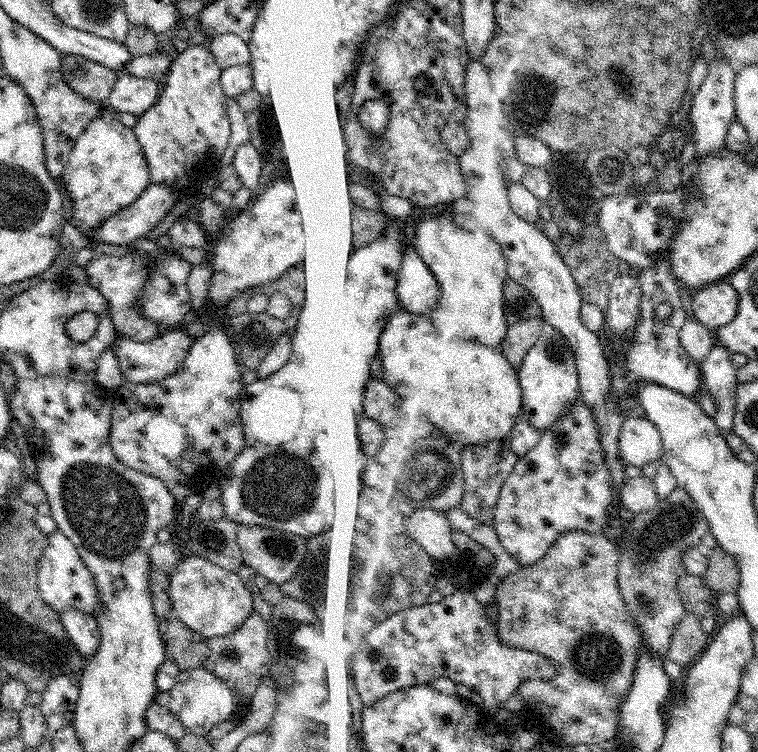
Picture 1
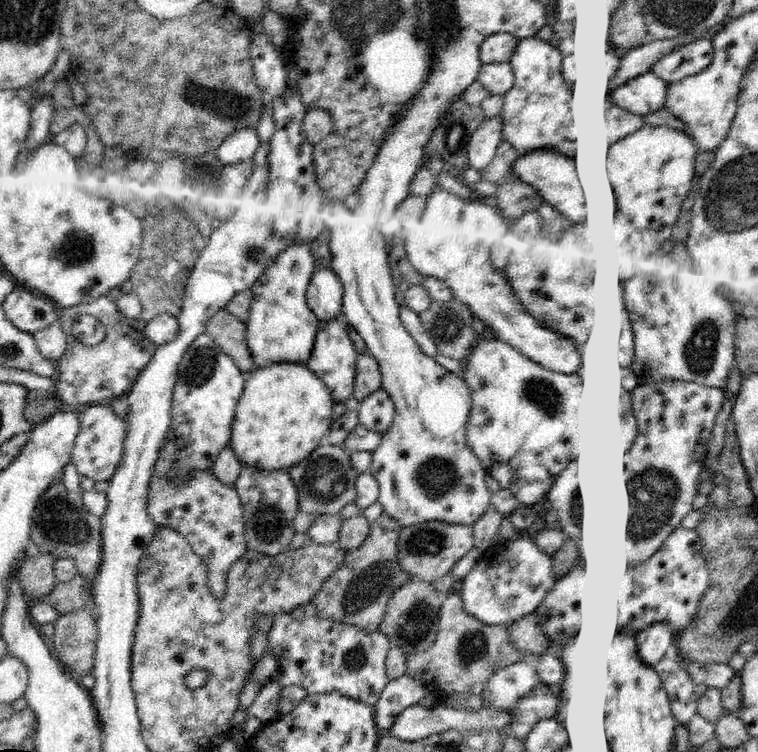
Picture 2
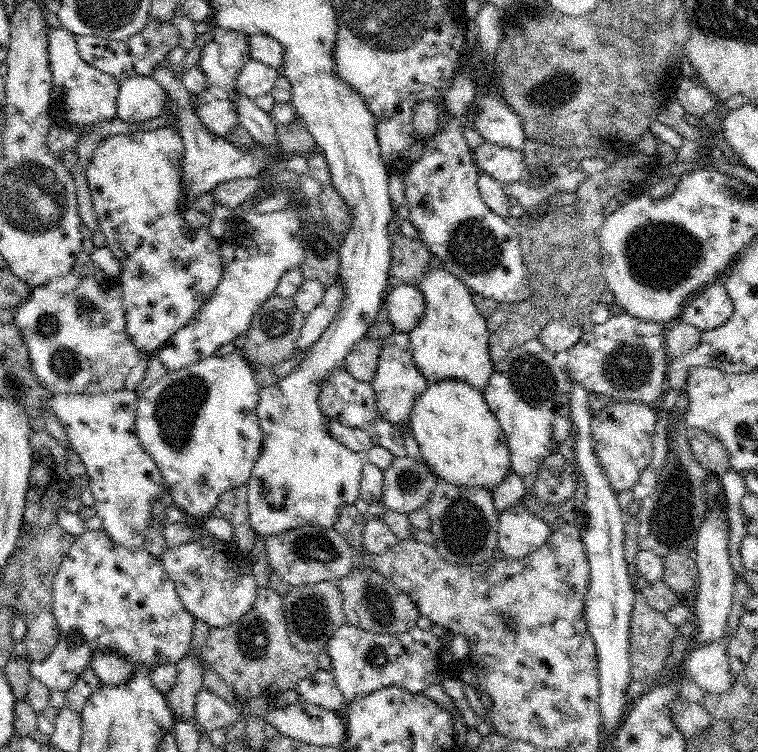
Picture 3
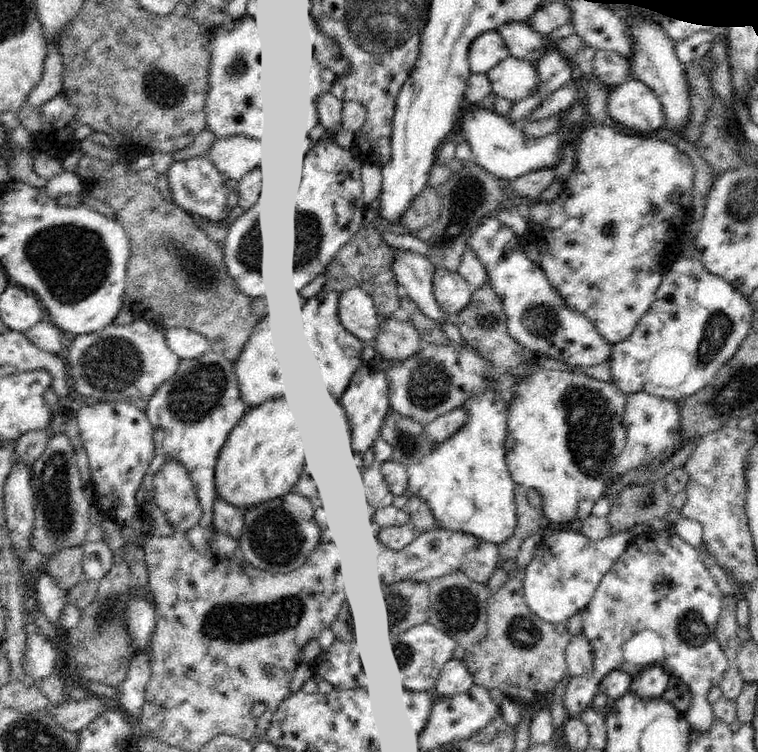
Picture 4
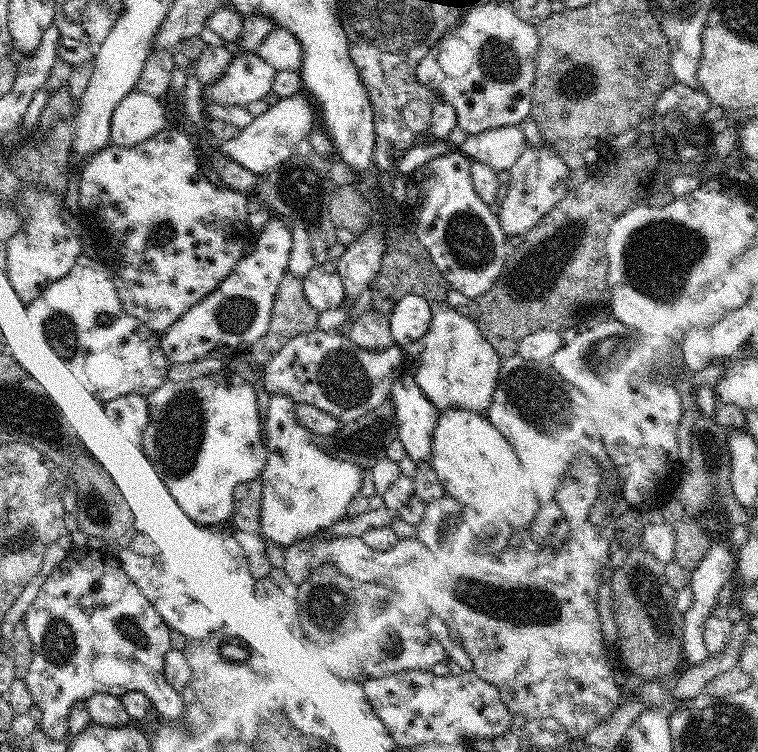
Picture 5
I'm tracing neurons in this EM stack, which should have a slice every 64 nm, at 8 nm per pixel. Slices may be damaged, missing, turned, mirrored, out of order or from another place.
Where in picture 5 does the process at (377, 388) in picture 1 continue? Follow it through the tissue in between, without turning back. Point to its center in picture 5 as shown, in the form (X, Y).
(373, 331)

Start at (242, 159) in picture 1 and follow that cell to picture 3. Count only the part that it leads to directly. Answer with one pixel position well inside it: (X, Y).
(258, 123)

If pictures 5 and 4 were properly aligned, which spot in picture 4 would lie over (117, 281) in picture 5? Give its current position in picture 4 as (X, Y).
(659, 280)

